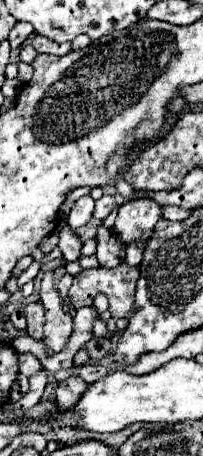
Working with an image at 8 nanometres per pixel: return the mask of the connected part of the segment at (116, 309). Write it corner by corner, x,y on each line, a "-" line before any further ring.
127,262
119,264
117,268
93,268
93,270
81,270
75,278
73,284
69,288
69,298
71,298
71,306
75,310
83,308
83,306
91,306
93,298
97,294
105,294
109,296
111,302
111,314
113,318
131,318
135,312
135,284
139,280
139,266
129,266

